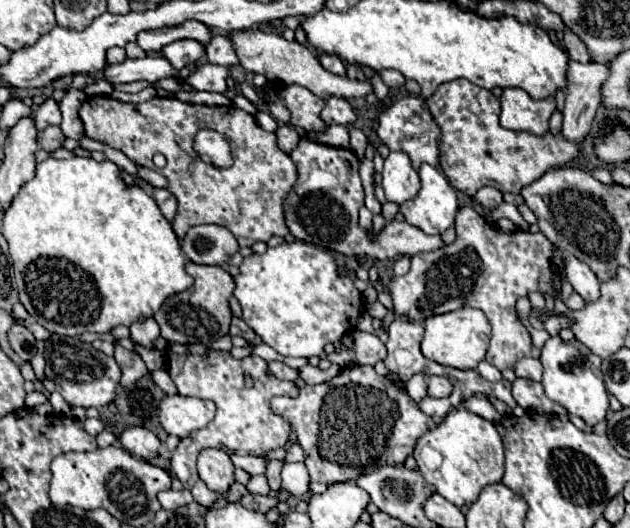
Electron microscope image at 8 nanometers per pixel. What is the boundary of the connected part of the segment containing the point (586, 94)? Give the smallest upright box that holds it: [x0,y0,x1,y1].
[561,62,609,150]

